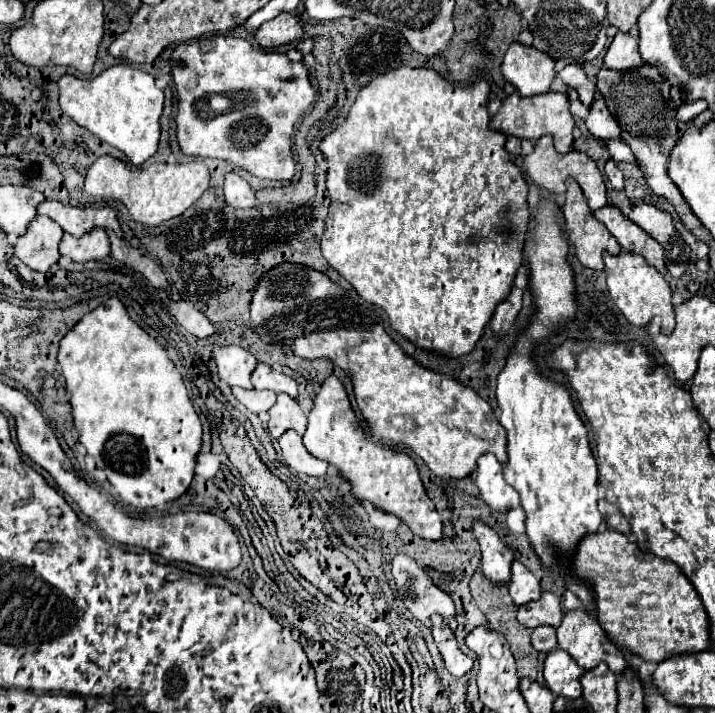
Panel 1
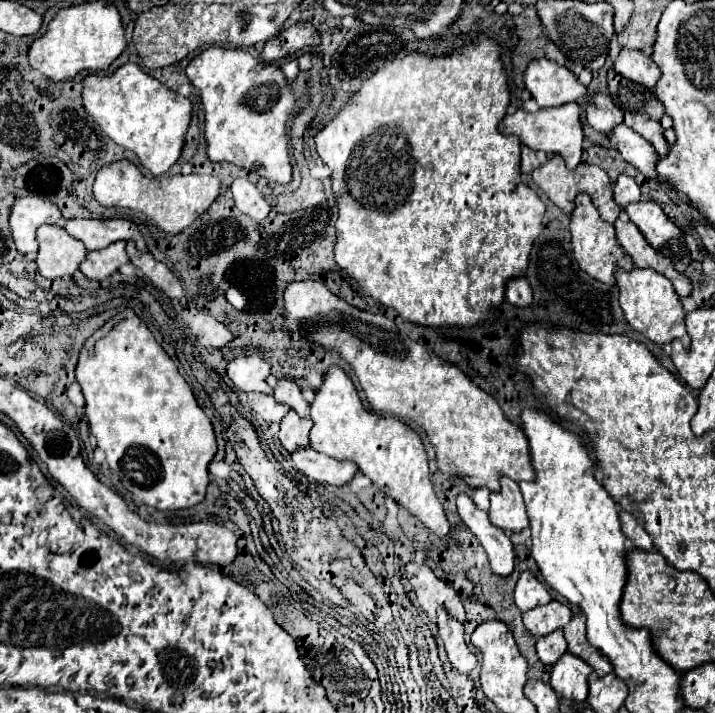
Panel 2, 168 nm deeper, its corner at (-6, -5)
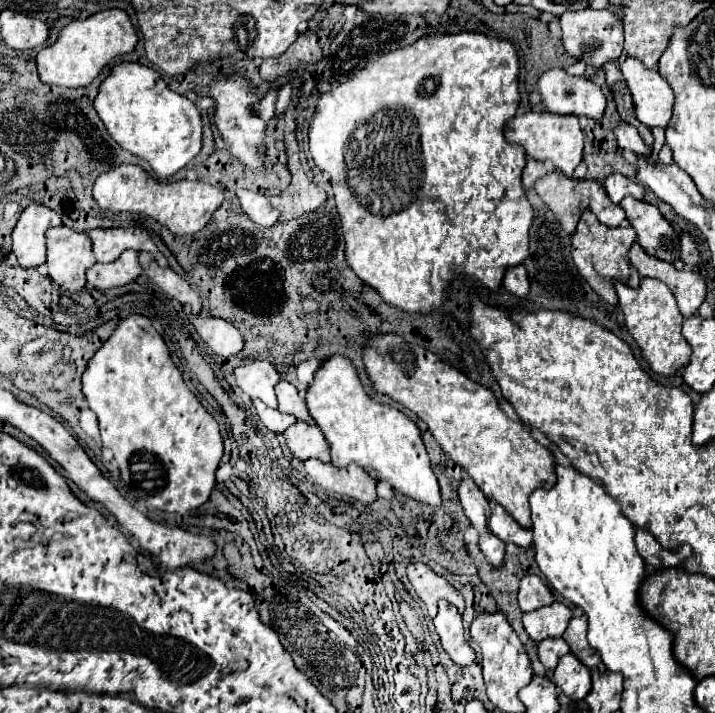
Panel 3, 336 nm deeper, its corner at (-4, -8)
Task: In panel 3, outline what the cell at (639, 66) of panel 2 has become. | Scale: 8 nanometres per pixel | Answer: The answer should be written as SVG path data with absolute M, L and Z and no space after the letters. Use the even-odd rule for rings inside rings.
M626 57L620 71L632 93L636 117L648 127L666 127L674 103L670 85L658 71L644 67L634 57Z

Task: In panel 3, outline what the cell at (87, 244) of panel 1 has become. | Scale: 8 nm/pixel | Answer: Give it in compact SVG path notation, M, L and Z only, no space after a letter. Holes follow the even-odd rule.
M124 251L114 263L96 263L86 271L86 279L96 289L110 289L134 281L142 273L138 265L138 251Z

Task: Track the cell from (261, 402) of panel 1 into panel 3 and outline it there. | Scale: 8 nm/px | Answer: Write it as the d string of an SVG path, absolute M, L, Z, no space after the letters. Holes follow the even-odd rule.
M254 401L254 409L256 409L260 421L274 433L284 433L284 429L290 427L296 421L294 415L286 415L286 413L278 411L278 409L270 409L262 401Z

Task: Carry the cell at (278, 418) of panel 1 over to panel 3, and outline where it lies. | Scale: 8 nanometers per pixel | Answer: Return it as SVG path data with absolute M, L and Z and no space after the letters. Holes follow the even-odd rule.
M296 421L294 425L290 425L284 433L286 445L290 449L290 453L300 459L306 461L310 457L316 457L324 463L330 461L330 453L328 453L328 443L322 435L322 431L316 425L308 425L304 421Z

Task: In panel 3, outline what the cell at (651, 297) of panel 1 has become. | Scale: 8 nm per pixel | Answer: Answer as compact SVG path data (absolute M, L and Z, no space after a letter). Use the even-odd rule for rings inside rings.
M644 277L640 281L640 287L626 287L624 283L616 283L618 293L618 305L624 311L624 321L630 331L630 335L636 339L636 343L642 349L642 355L648 359L650 367L656 373L672 375L680 367L684 367L692 355L692 349L688 341L682 337L682 313L676 307L676 299L672 291L666 287L666 283L658 279Z

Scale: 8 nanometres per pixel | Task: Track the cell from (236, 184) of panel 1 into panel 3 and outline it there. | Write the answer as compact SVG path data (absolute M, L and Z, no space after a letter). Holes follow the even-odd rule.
M238 189L236 191L238 199L240 199L240 205L242 205L242 211L258 225L262 227L272 227L278 217L280 217L280 211L274 209L268 201L268 197L260 195L260 193L254 193L254 191L248 191L248 189Z

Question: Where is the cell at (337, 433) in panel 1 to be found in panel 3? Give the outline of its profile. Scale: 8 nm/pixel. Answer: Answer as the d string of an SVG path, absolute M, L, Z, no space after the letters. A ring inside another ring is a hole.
M334 355L322 363L314 375L314 383L308 387L306 405L312 419L326 435L332 465L348 467L350 463L358 463L368 475L390 483L396 493L424 505L442 505L438 479L430 467L420 429L398 409L372 401L364 393L356 369L348 359Z

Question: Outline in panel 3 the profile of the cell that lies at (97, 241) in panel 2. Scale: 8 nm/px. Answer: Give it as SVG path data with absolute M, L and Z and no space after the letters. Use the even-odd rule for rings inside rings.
M116 227L116 229L90 229L86 231L92 241L92 251L98 263L114 261L122 251L148 251L158 261L160 267L166 267L164 255L156 249L152 237L140 227Z

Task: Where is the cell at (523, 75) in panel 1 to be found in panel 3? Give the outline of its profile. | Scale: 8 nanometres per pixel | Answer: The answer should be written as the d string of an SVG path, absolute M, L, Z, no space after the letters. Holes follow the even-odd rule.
M564 69L544 71L538 79L538 93L546 111L558 115L586 115L598 119L606 109L604 93L590 79L570 77Z

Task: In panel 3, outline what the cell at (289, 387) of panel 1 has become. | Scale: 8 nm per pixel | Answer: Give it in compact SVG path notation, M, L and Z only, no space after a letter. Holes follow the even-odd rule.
M280 381L276 387L276 397L278 397L278 409L282 413L290 413L296 419L302 419L306 423L314 423L314 419L310 417L304 399L298 395L298 389L294 385L290 385L288 381Z

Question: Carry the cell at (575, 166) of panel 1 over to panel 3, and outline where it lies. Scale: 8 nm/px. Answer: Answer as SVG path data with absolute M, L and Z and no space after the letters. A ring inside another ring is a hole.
M552 171L544 177L540 177L534 185L536 193L540 195L540 199L552 209L552 213L556 215L556 219L562 223L562 227L568 231L568 233L574 233L574 227L582 215L582 211L586 207L592 209L592 213L608 227L618 227L622 221L624 221L624 211L620 205L616 203L610 203L610 197L606 195L602 183L594 181L594 179L570 179L566 175L562 175L560 171Z

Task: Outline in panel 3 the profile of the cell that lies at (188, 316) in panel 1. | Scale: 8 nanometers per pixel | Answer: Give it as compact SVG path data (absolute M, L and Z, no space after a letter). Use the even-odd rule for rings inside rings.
M192 317L190 319L196 327L196 331L200 333L200 337L204 339L204 343L220 357L232 357L236 353L242 351L244 341L240 331L226 323L224 319L216 319L216 317Z

